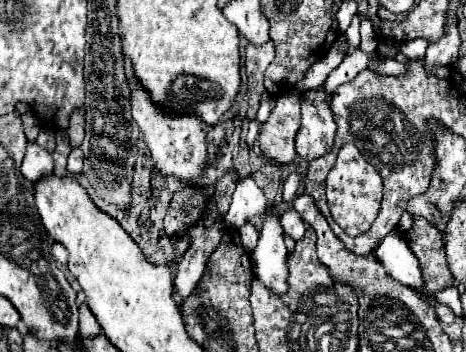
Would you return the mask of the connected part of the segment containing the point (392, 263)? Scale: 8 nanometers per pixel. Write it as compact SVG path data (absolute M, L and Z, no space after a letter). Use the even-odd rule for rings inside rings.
M401 230L389 232L389 236L385 236L377 244L373 256L381 262L385 272L389 272L389 276L393 276L397 282L415 290L425 290L419 274L419 262L409 250Z

